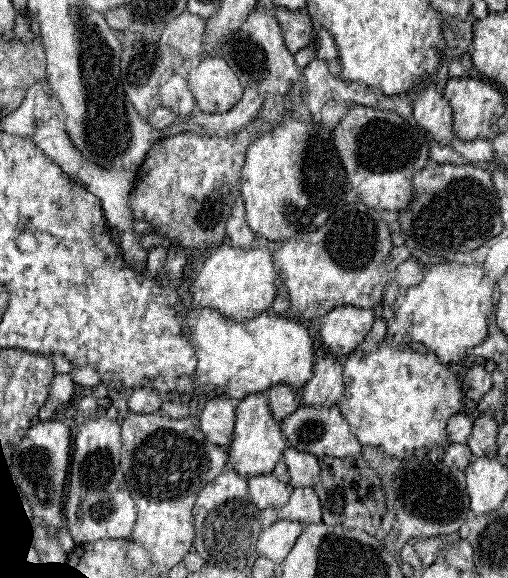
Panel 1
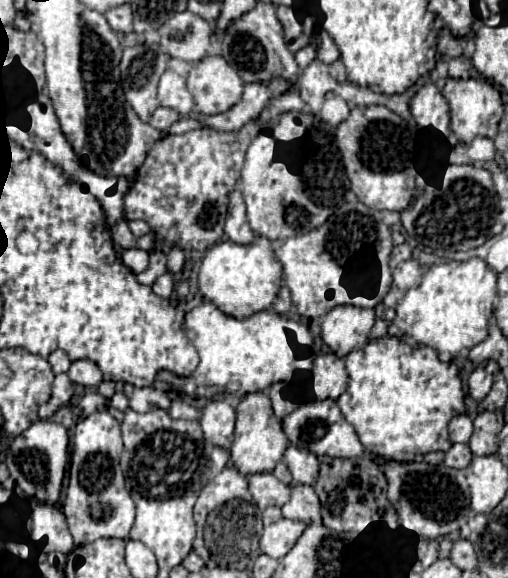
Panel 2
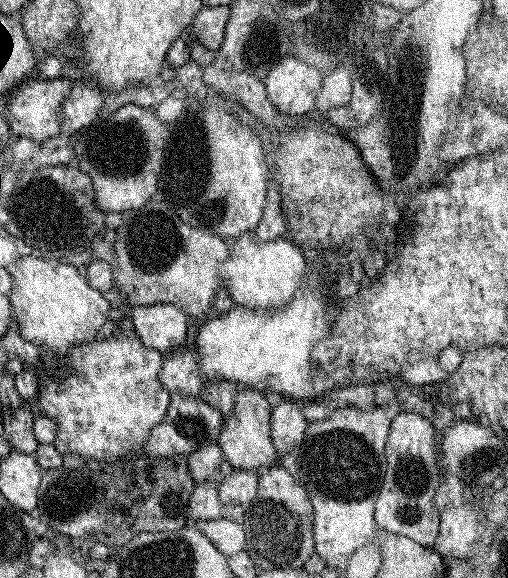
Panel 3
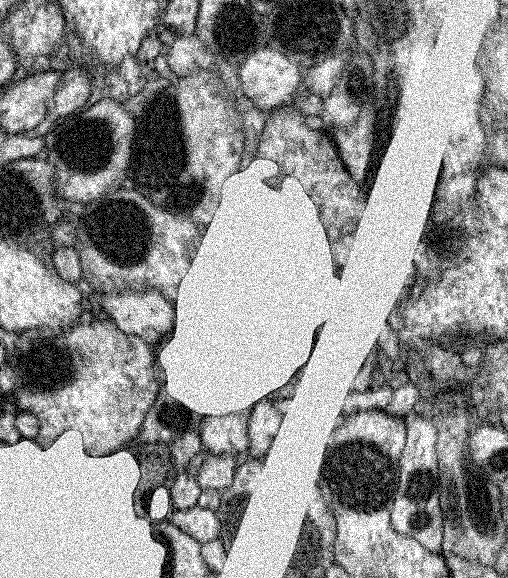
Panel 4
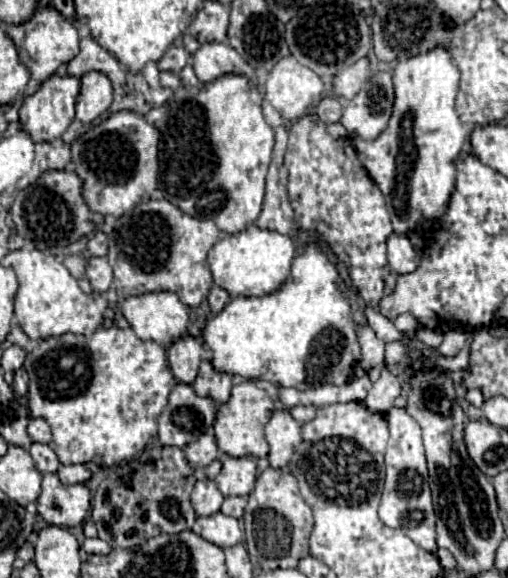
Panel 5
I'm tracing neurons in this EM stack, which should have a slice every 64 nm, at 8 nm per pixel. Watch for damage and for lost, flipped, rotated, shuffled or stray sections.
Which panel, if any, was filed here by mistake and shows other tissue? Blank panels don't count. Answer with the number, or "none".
none

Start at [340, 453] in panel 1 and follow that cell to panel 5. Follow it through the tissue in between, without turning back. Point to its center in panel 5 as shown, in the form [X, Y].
[186, 417]

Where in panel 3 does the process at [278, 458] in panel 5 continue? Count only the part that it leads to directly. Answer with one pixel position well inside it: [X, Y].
[288, 424]

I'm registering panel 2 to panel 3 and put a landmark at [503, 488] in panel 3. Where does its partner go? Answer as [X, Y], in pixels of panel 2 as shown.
[4, 488]

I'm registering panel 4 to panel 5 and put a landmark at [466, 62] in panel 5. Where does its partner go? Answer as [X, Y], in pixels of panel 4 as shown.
[485, 69]

